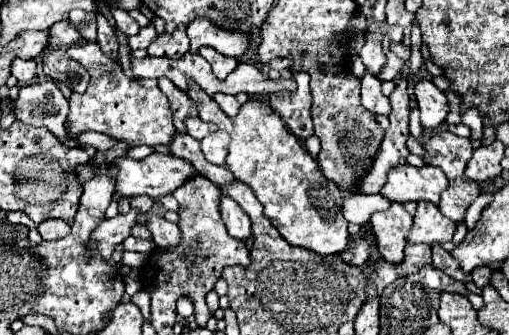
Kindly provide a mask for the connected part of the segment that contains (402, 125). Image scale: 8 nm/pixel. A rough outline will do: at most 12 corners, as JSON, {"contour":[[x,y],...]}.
{"contour":[[405,63],[389,97],[393,111],[381,153],[361,193],[379,193],[389,169],[407,163],[409,115]]}

